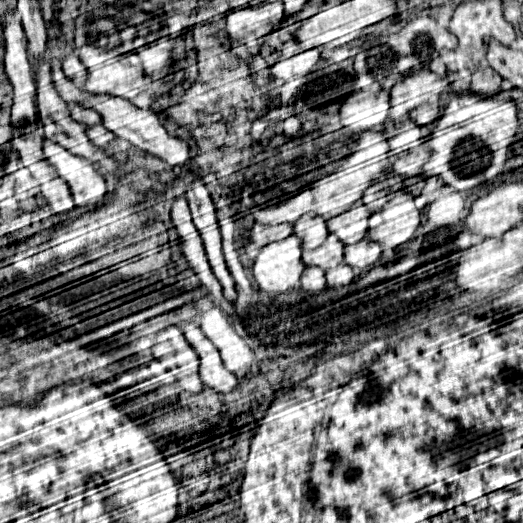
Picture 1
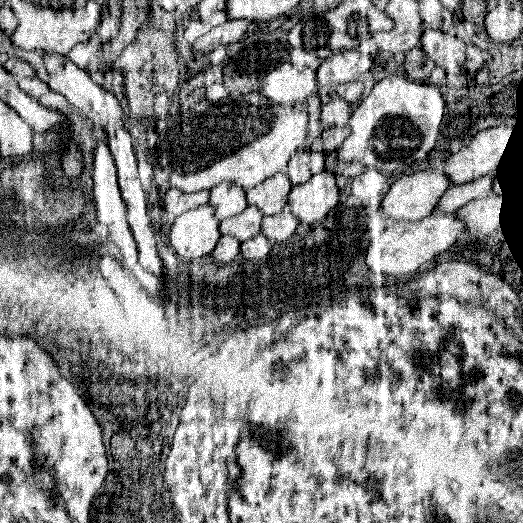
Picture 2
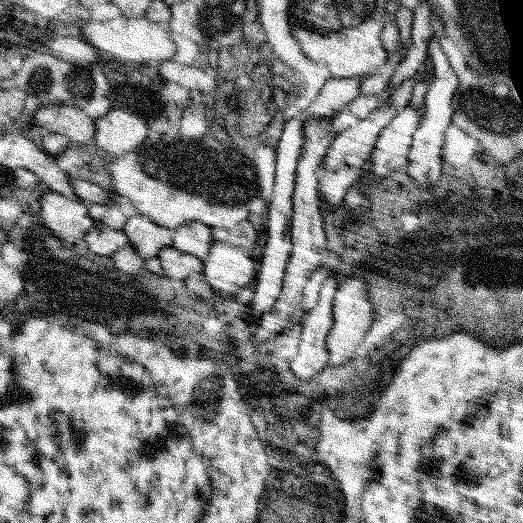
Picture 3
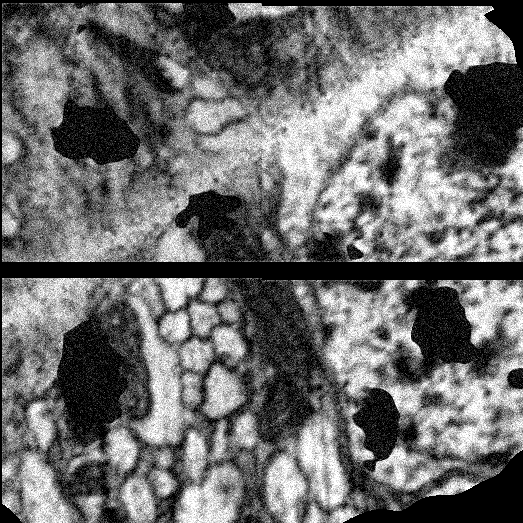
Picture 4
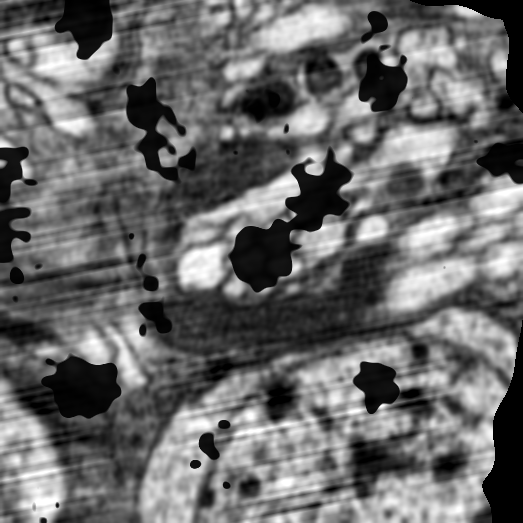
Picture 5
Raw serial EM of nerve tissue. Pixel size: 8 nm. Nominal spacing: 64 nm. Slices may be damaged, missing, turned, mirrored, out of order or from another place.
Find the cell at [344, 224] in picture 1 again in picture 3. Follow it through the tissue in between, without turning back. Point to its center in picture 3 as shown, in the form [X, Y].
[148, 239]

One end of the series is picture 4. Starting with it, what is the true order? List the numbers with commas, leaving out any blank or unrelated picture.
4, 5, 1, 2, 3

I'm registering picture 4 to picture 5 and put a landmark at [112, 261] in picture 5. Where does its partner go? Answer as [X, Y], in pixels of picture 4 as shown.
[141, 179]

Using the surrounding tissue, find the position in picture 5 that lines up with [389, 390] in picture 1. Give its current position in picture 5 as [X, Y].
[294, 405]

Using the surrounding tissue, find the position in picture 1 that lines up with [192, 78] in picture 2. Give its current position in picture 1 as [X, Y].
[261, 115]

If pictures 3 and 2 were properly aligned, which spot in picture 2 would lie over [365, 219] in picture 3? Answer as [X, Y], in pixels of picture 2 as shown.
[49, 203]

